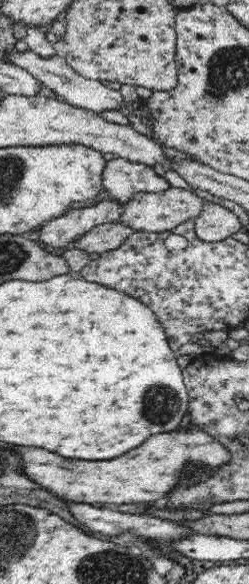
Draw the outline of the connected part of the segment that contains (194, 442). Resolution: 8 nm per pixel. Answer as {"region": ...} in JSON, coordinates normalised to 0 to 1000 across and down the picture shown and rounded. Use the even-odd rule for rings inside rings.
{"region":[[[767,726],[687,741],[598,748],[566,765],[454,789],[261,786],[181,769],[84,769],[100,776],[100,807],[133,824],[205,837],[277,858],[333,861],[614,861],[727,834],[823,827],[847,810],[928,789],[928,771],[855,752],[807,729]]]}

